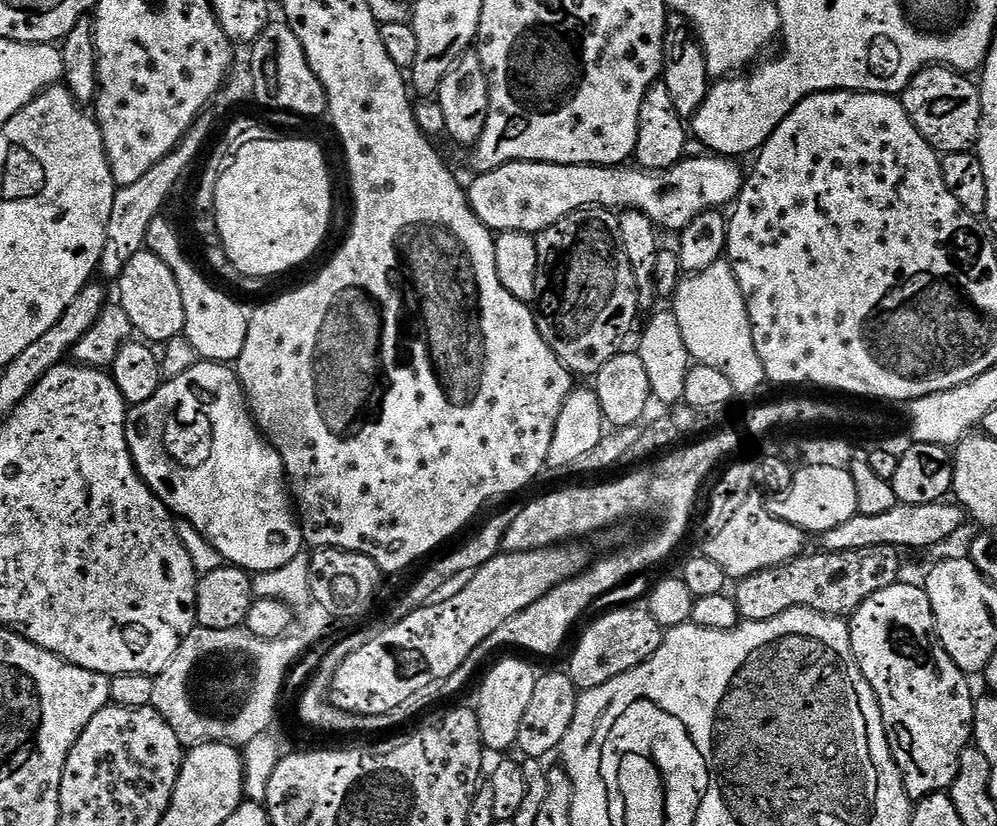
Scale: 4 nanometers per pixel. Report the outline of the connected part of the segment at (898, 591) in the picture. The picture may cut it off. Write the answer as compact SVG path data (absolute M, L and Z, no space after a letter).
M919 583L886 586L878 594L870 594L862 606L850 617L850 642L852 653L874 690L882 714L888 745L894 762L902 774L904 789L913 802L925 800L935 792L947 793L954 778L958 778L960 756L969 747L974 736L974 695L968 685L969 677L952 661L950 654L936 639L936 623L930 606L930 598Z

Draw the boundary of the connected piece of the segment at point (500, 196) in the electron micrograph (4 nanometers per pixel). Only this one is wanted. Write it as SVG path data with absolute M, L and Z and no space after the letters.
M704 154L708 156L696 156L691 158L685 158L680 161L679 164L675 164L672 168L666 168L663 170L641 170L636 166L613 166L611 168L603 168L602 166L594 166L593 164L571 164L570 166L562 166L561 164L536 164L533 160L515 160L509 164L503 164L498 166L494 170L489 172L481 172L475 178L476 181L472 185L467 185L466 191L468 194L468 204L472 207L472 213L476 215L486 227L492 229L493 233L499 234L501 232L527 232L529 234L539 234L544 232L550 226L554 226L554 222L558 222L566 214L574 214L579 208L593 207L593 208L607 208L609 210L631 210L634 212L644 212L656 223L657 229L663 230L664 228L668 232L674 232L674 234L680 234L684 231L684 228L690 226L692 222L699 215L712 209L723 209L723 204L731 205L739 196L741 188L744 186L745 177L740 176L740 172L731 164L728 160L715 160L715 155Z

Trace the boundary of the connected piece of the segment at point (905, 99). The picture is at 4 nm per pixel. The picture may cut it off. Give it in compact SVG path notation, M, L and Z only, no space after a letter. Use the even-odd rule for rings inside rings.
M947 66L922 69L902 93L902 103L910 122L937 153L966 152L980 135L980 89L967 75Z

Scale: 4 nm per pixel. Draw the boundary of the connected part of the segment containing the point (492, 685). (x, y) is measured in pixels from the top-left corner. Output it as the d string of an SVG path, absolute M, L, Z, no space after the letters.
M499 660L483 673L484 681L482 676L479 681L480 693L476 696L476 704L474 703L480 737L489 753L516 748L518 726L522 726L522 718L526 718L526 706L530 706L530 698L534 698L538 675L537 669L532 669L524 660Z

